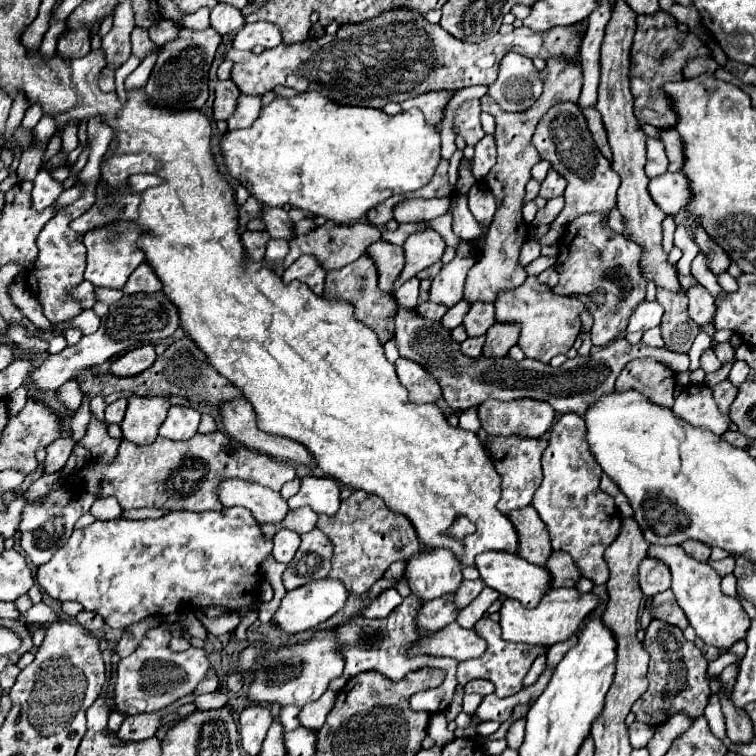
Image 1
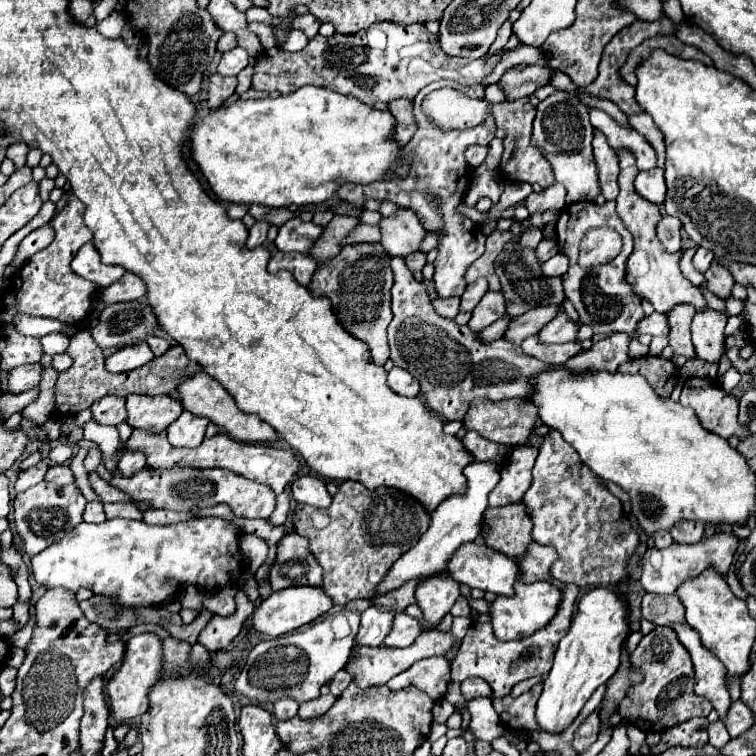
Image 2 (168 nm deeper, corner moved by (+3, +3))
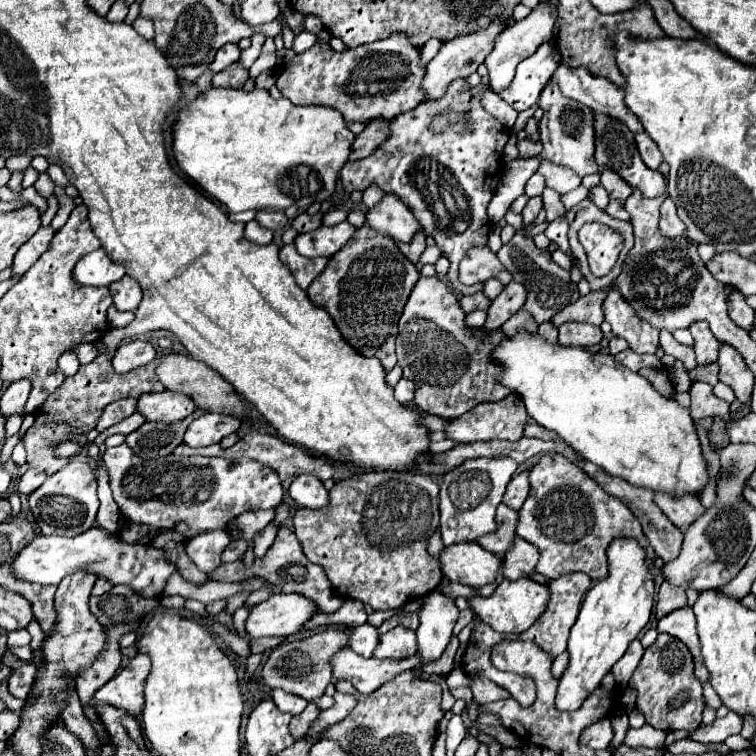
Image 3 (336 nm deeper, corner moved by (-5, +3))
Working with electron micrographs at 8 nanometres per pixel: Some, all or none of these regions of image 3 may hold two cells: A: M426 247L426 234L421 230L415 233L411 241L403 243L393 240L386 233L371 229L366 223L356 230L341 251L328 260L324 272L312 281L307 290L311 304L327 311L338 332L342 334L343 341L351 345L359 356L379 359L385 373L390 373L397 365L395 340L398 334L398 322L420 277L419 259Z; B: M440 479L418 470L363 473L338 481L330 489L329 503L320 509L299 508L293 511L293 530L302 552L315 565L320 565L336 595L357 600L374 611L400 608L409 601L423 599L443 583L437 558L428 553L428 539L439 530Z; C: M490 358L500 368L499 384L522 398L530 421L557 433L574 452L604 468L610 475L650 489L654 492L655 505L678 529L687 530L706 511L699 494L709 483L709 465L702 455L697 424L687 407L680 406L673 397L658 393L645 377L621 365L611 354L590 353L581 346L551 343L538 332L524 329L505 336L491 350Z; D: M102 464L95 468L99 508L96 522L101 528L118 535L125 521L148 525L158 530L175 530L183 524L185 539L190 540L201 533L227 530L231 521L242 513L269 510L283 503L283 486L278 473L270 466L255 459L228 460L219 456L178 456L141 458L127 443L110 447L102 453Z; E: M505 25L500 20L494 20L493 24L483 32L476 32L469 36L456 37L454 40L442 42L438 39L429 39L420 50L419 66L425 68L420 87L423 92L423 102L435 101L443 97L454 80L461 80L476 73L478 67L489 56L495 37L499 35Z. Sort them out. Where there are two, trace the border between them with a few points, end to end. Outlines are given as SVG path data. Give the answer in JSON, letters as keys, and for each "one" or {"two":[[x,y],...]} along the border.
{"A":{"two":[[395,241],[399,250],[418,267]]},"B":"one","C":{"two":[[654,492],[662,490],[674,495],[690,493],[698,496]]},"D":{"two":[[102,462],[106,469],[113,501],[124,521]]},"E":{"two":[[443,42],[435,55],[425,67]]}}

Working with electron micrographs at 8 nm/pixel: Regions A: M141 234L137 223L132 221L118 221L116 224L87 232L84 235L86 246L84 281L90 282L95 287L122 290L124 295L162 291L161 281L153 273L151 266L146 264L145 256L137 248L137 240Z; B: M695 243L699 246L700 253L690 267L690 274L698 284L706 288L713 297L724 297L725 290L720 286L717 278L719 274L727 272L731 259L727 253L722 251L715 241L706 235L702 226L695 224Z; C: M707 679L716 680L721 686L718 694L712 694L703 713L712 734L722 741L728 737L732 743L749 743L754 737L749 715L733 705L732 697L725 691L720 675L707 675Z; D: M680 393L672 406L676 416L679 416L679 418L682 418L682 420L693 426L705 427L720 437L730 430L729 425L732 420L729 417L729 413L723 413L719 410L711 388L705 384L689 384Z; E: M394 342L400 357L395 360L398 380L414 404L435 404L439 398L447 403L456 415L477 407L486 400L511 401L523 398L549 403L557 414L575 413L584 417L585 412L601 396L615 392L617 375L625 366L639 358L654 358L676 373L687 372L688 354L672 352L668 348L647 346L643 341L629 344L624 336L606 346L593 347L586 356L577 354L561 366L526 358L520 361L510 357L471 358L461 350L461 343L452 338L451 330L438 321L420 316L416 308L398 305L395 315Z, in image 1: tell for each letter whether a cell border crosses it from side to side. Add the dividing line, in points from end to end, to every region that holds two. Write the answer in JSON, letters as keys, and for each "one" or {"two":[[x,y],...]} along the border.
{"A":{"two":[[143,260],[130,273],[122,289]]},"B":{"two":[[700,253],[705,256],[706,265],[718,276]]},"C":{"two":[[718,694],[718,702],[724,718],[727,736]]},"D":"one","E":{"two":[[400,357],[416,361],[427,371],[436,380],[442,396]]}}

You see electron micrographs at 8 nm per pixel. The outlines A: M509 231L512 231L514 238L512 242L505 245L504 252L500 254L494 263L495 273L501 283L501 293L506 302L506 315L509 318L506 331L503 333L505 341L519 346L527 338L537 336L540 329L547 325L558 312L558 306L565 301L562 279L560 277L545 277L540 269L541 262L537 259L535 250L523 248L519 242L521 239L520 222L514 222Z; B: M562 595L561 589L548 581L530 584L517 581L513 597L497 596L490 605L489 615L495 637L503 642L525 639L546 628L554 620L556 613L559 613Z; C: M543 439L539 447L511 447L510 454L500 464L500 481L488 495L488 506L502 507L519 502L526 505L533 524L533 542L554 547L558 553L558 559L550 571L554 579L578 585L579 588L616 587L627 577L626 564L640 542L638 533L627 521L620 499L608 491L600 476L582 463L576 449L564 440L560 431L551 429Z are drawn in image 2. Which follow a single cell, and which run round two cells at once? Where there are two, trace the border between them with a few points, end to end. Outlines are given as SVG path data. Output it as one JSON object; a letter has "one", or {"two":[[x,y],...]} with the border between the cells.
{"A":{"two":[[557,306],[553,304],[538,305],[522,314],[508,317]]},"B":"one","C":{"two":[[539,447],[530,472],[532,475],[531,481],[523,494],[522,501]]}}

